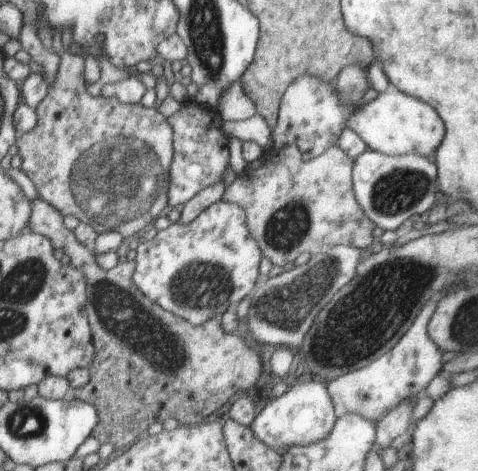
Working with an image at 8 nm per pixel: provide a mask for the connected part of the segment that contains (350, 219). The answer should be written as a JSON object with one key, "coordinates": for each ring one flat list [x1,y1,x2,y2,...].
{"coordinates":[[284,144,262,161,260,168,245,169,236,177,223,201,244,208,246,228,272,264,283,266,300,254,320,254,338,245,366,248,372,244,376,224,366,218,354,196,355,159,337,144,309,160,302,160,294,144]]}

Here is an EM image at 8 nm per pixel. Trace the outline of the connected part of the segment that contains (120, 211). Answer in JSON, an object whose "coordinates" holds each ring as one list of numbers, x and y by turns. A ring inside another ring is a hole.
{"coordinates":[[55,31,53,38,54,42,52,42,51,48,60,56,59,67,55,74,54,82,49,85,48,94,44,96,44,100,42,100,42,102,38,104,38,108,35,109,38,120,36,120,34,130,30,130,30,132,26,132,26,134,18,134,16,138,15,145,18,148,18,155,22,159,19,169,33,182,38,191,38,196,40,196,44,202,48,202,54,210,58,210,63,217,72,215,78,218,80,222,91,223,97,232,119,231,124,239,129,238,129,240,136,239,138,236,143,235,143,233,152,233,153,223,169,210,167,195,169,184,168,176,174,154,172,126,168,124,167,117,158,112,158,109,154,106,146,108,140,103,123,103,110,94,107,96,102,96,102,94,92,96,92,94,88,92,88,86,83,81,82,77,85,57,65,52,59,31]]}

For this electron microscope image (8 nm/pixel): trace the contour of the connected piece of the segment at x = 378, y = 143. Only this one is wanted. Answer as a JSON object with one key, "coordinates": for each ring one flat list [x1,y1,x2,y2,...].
{"coordinates":[[390,86,378,98,364,102,362,110,350,116,350,128,360,135,368,149,388,156,406,156,406,154,420,154,424,158,432,156,432,150,438,146,440,138,444,136,444,126,440,116,422,100,400,92]]}

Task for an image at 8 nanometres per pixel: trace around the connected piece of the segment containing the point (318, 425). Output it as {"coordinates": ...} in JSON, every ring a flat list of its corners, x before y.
{"coordinates":[[314,377,314,380,298,380,282,396,271,396,271,400,256,415,248,428,260,442,264,442,268,448,275,450,290,448,290,446,308,446,316,442,320,444,332,432,336,419,334,404,326,384,322,382,322,379,318,380,318,377]]}

